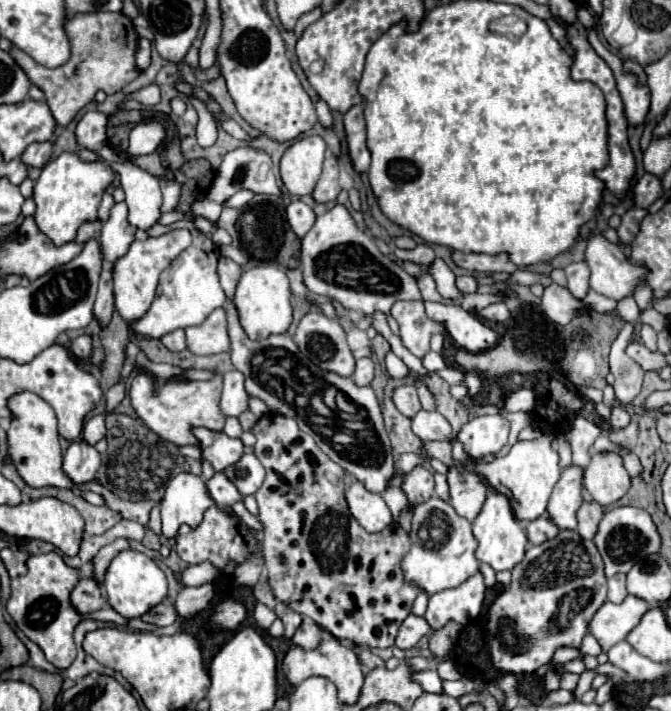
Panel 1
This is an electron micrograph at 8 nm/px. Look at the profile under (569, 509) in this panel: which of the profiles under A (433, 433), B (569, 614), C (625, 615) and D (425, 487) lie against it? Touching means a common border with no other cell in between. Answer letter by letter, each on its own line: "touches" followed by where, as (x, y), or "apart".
A: apart
B: touches (568, 529)
C: apart
D: apart

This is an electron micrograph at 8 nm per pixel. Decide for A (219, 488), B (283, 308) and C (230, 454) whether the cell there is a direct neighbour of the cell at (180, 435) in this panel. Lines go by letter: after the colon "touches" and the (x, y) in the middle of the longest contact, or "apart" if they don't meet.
A: apart
B: apart
C: touches (206, 429)

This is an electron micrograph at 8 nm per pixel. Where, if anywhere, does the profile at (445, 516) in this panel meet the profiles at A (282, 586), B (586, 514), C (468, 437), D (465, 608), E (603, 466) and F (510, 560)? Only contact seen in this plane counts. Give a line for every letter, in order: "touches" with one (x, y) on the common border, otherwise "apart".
A: touches (401, 565)
B: apart
C: apart
D: touches (454, 586)
E: apart
F: touches (477, 543)

